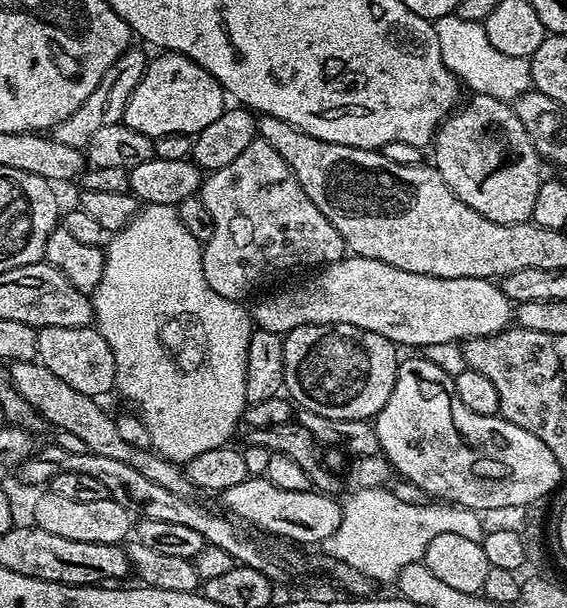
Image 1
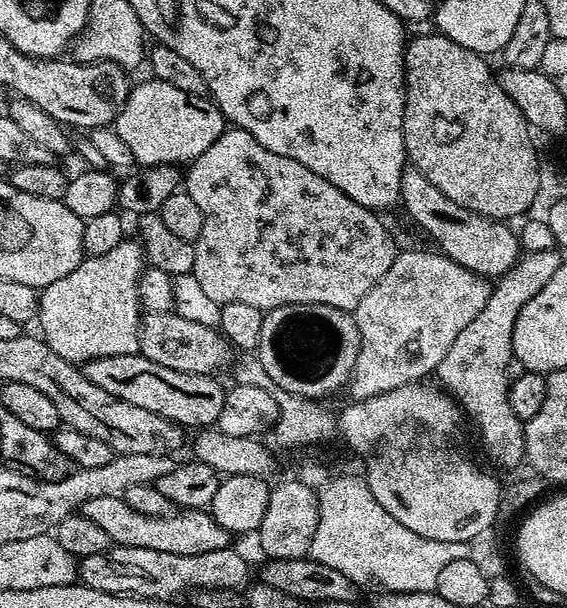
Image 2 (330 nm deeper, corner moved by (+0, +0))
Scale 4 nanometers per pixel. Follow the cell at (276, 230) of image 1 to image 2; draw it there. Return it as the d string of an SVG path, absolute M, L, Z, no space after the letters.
M225 127L224 133L216 139L214 146L210 146L210 150L202 150L202 154L198 154L198 158L187 165L182 188L190 194L190 198L194 198L194 203L198 206L198 210L202 210L204 219L202 234L198 234L195 242L194 270L191 275L198 282L198 286L202 286L205 294L214 298L214 302L221 306L230 302L243 302L245 306L258 306L267 310L291 304L321 304L340 308L344 312L352 312L358 306L358 302L362 302L362 298L370 294L370 290L379 282L382 274L390 270L394 258L398 255L398 247L396 248L395 242L392 241L387 226L376 217L379 215L373 209L358 206L354 198L342 194L338 186L314 174L314 170L302 166L302 162L294 162L294 158L286 158L282 154L274 154L274 150L266 150L266 146L262 146L262 142L258 142L258 138L254 138L245 128Z

